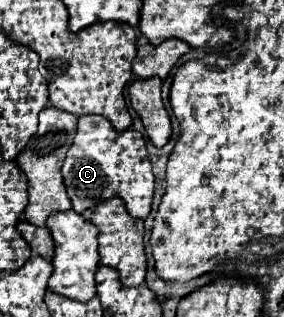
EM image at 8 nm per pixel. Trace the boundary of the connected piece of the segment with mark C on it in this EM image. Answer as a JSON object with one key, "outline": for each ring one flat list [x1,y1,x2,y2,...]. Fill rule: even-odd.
{"outline":[[83,116,77,124,77,134,73,146,67,152,63,162,63,180,67,186,67,196,75,212,91,208,91,204,119,196,127,212,133,218,145,220,151,212,151,198,155,192,155,178,151,172,151,162,147,160,145,138,137,130,115,132,111,122,103,116]]}

